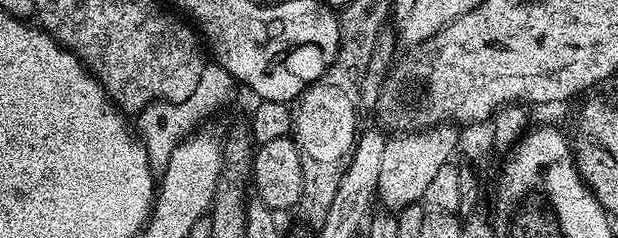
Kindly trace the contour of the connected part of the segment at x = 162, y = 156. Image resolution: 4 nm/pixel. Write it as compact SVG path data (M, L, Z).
M210 61L207 62L200 85L196 85L196 93L192 93L192 97L188 97L179 103L165 101L149 103L143 111L137 112L136 119L142 122L140 138L144 146L146 146L151 168L166 168L169 158L172 157L172 151L176 149L179 141L195 130L201 124L198 122L205 115L212 114L217 103L228 102L234 87L236 88L235 79L219 63Z

